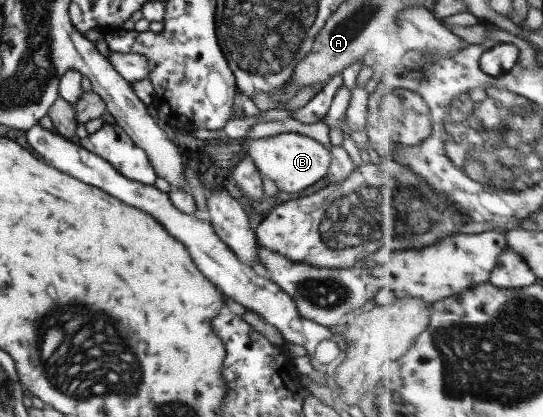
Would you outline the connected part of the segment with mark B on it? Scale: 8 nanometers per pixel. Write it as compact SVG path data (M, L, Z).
M284 132L273 136L252 139L248 143L247 155L252 159L258 173L275 184L279 193L297 193L313 185L326 175L331 161L329 148L305 135Z

